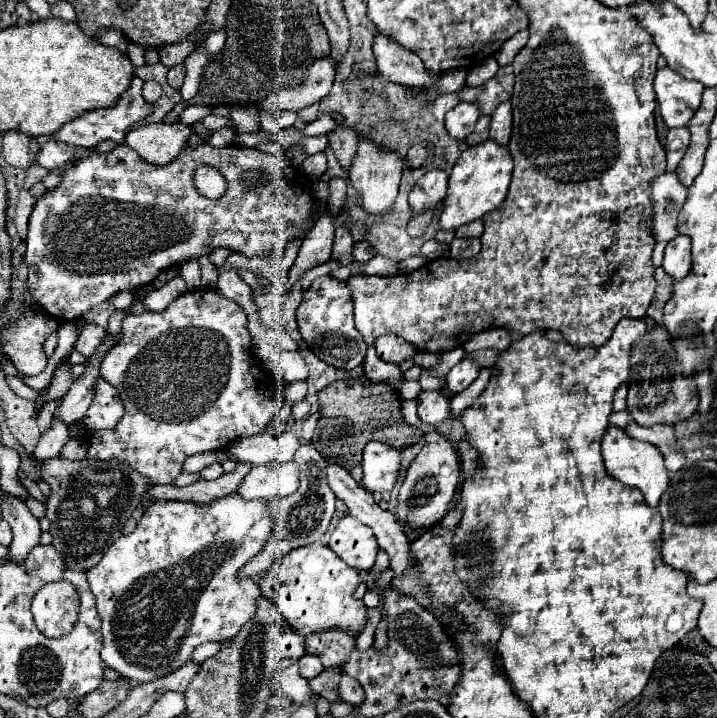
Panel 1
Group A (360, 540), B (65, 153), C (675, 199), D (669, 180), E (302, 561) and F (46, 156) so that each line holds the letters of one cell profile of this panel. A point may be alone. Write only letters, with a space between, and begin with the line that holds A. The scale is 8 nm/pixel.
A
B F
C D
E

